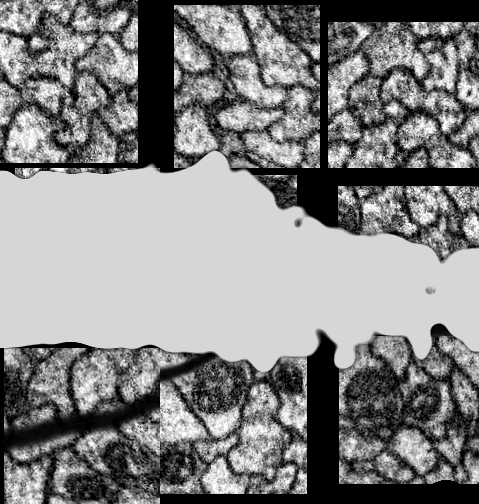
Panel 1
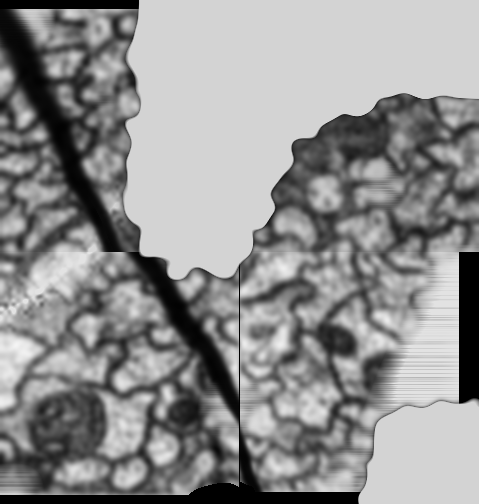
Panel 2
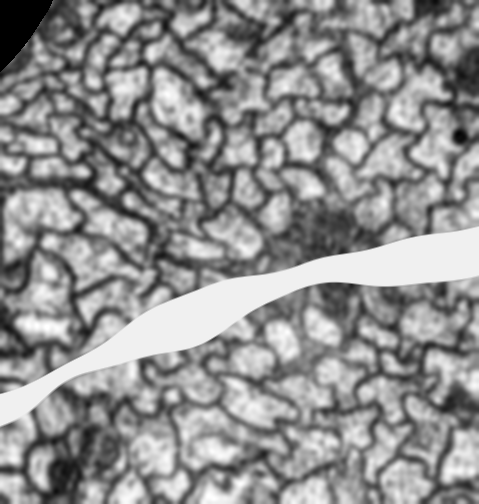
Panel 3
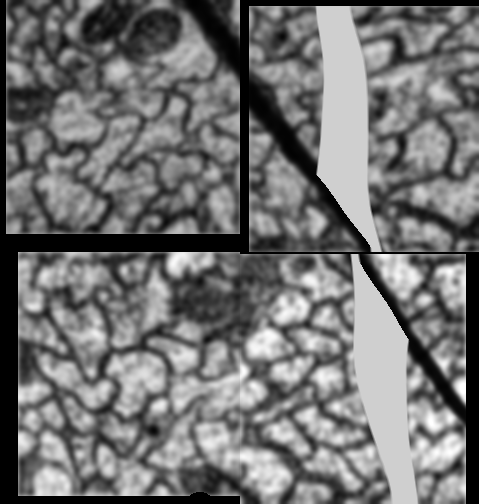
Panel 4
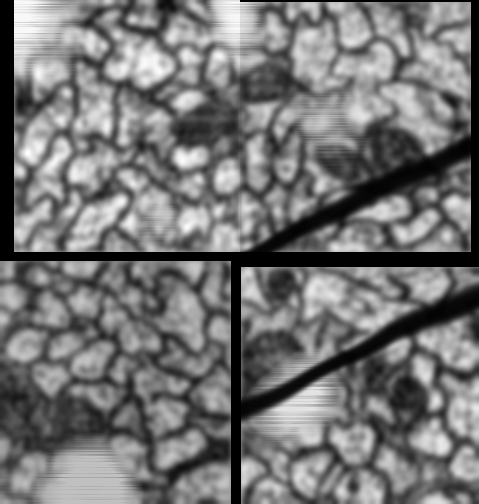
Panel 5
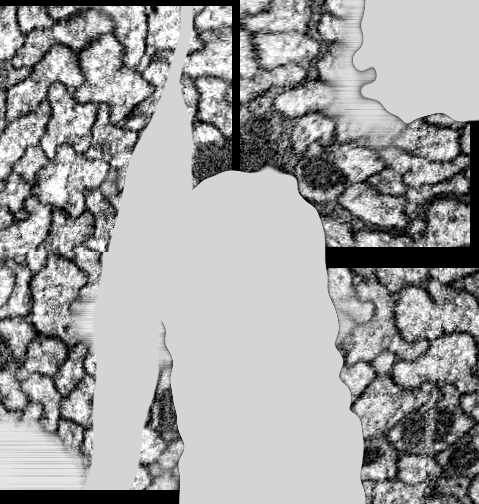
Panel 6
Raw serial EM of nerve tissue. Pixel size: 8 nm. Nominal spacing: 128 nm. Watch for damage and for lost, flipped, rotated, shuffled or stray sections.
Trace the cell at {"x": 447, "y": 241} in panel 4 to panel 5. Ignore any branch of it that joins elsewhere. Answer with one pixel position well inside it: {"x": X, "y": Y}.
{"x": 168, "y": 453}

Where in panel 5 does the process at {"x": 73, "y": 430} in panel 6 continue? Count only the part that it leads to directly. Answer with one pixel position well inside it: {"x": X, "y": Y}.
{"x": 301, "y": 201}

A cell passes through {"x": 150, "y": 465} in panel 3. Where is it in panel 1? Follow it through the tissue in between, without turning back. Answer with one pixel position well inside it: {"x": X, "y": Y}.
{"x": 165, "y": 416}

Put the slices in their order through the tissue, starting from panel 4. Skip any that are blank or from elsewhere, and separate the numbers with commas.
4, 5, 1, 2, 6, 3

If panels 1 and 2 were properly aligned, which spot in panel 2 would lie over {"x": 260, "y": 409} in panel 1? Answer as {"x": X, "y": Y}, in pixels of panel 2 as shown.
{"x": 305, "y": 358}

